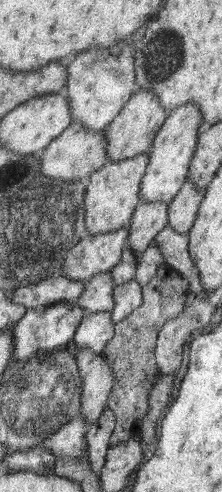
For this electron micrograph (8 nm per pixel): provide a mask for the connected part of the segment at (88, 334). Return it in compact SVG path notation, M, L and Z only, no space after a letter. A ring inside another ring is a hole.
M111 312L87 314L73 339L72 347L78 352L91 349L101 354L107 343L115 337L117 323L111 317Z

